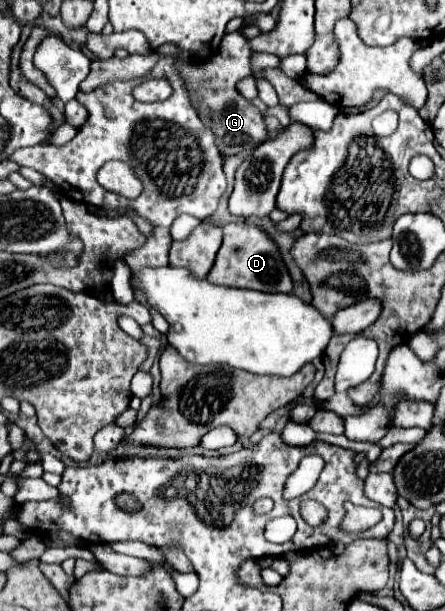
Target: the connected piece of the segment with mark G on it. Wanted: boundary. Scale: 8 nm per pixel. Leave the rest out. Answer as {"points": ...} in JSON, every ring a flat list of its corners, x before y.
{"points":[[236,30,224,36,220,54,216,54,214,60,210,60,208,64,180,66,180,72,186,78,186,86,190,88,190,98,202,122,214,130,218,138,216,146,220,148,224,158,232,154,252,152,258,144,262,144,268,138,268,130,266,130,262,114,252,102,248,102,236,90,236,82,250,74,250,56,252,56,252,48,248,44,248,38,240,30]]}

